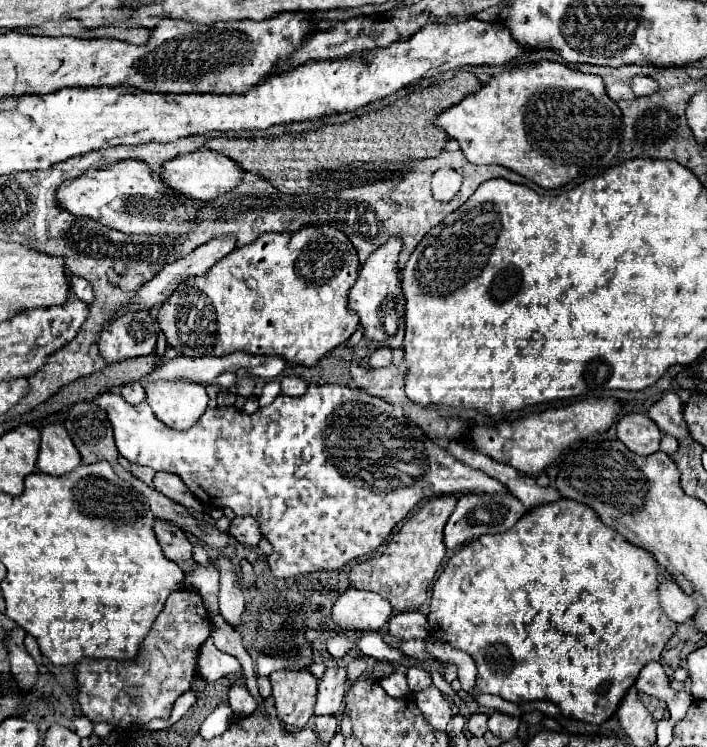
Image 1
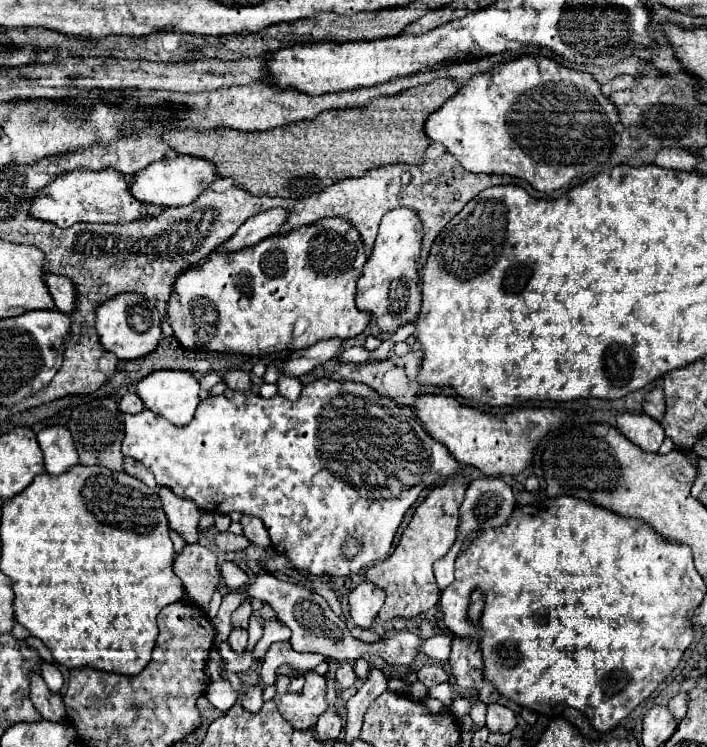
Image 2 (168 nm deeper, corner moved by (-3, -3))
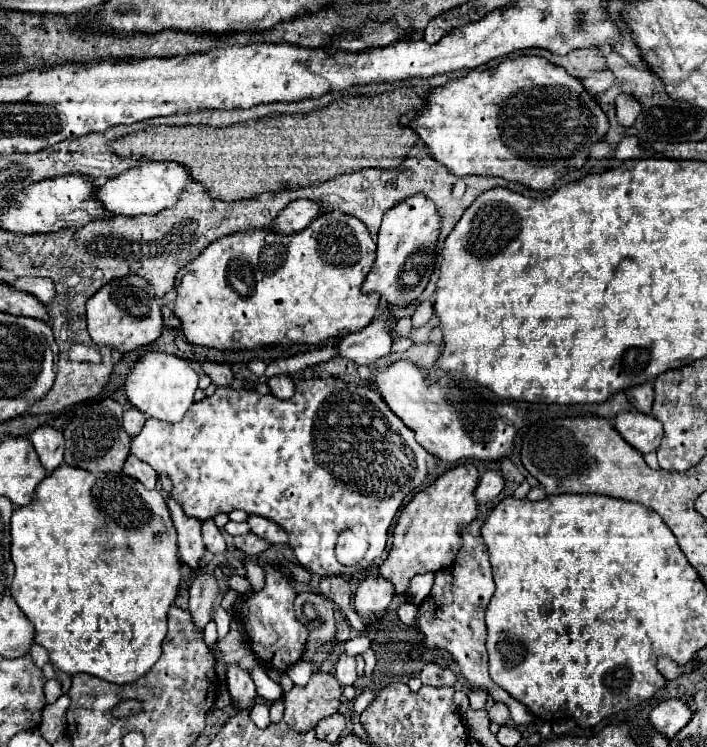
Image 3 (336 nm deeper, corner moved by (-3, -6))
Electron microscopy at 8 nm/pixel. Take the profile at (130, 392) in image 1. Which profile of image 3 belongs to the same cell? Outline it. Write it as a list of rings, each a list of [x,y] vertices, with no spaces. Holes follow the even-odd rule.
[[[131,408],[131,410],[127,410],[127,412],[123,414],[123,428],[125,428],[125,432],[133,438],[133,436],[137,436],[137,432],[141,432],[145,420],[147,420],[147,418],[145,418],[143,412],[137,412],[137,408]]]

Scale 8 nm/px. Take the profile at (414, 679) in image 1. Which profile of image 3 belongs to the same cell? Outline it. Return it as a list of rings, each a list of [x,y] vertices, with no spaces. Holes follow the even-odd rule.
[[[427,664],[419,674],[423,684],[429,686],[453,686],[457,682],[455,674],[449,668],[441,668],[437,664]]]

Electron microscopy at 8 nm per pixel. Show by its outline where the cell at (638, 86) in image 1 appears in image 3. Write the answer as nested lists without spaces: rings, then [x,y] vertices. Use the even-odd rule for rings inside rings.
[[[601,70],[601,72],[593,72],[593,74],[589,74],[589,76],[585,76],[585,78],[579,78],[579,80],[581,80],[581,84],[585,86],[585,90],[587,90],[591,96],[595,96],[595,94],[605,92],[609,86],[613,86],[615,76],[613,76],[613,72],[609,72],[609,70]]]

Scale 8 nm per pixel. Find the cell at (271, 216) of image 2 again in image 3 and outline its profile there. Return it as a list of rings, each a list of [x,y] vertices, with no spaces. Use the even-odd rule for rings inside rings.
[[[295,200],[283,212],[279,212],[279,216],[273,222],[273,228],[285,234],[293,234],[297,230],[307,228],[319,214],[321,214],[321,204],[313,200]]]

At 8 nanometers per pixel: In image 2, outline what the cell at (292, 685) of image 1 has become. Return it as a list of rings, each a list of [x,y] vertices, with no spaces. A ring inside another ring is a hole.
[[[307,671],[305,675],[305,685],[303,689],[291,693],[289,691],[289,675],[277,675],[275,681],[275,705],[279,709],[279,713],[283,713],[283,717],[295,727],[295,729],[311,729],[315,727],[319,715],[323,715],[327,711],[327,701],[325,701],[325,693],[327,693],[327,681],[325,677],[317,675],[315,671]]]

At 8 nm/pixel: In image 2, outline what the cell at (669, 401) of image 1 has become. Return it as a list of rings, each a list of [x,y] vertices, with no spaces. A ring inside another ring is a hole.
[[[655,387],[653,391],[649,391],[645,395],[645,403],[643,403],[643,411],[653,417],[653,419],[661,419],[665,415],[665,395],[661,387]]]

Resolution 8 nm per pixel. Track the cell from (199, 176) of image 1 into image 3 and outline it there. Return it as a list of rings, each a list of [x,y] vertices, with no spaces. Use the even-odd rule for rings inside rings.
[[[139,160],[137,166],[121,172],[113,178],[107,178],[95,190],[97,202],[115,214],[115,216],[143,216],[143,214],[157,214],[161,208],[169,208],[177,202],[179,194],[183,192],[185,184],[189,182],[189,170],[175,162],[153,162],[153,160]]]

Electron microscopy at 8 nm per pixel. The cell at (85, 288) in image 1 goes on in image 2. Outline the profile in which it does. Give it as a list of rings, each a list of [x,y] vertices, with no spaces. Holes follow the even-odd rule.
[[[47,275],[45,283],[55,299],[55,305],[61,313],[71,313],[73,305],[77,303],[77,289],[73,289],[73,283],[61,275]]]

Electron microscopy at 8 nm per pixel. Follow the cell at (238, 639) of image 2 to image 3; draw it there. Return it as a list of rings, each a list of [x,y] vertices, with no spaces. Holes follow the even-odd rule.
[[[237,664],[227,666],[227,690],[229,690],[233,704],[239,710],[249,710],[255,702],[255,696],[257,696],[255,684],[253,684],[249,672],[239,668]]]

